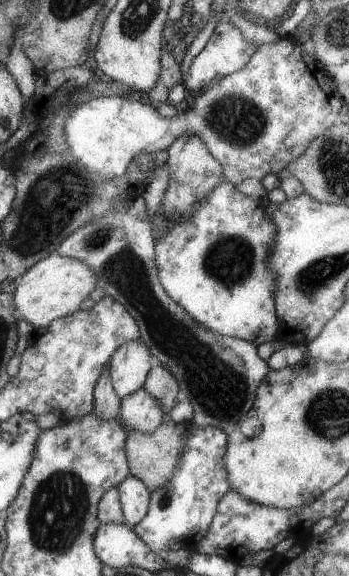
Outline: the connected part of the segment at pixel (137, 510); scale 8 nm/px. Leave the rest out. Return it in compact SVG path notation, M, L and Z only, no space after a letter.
M132 475L126 477L117 486L117 489L125 524L133 528L146 516L151 492L140 479Z

